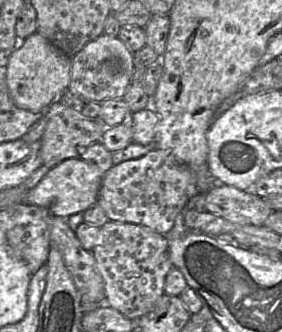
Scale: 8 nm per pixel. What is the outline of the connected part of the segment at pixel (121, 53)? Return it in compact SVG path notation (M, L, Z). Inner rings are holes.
M103 33L87 43L72 57L70 82L67 91L96 102L123 98L132 82L133 55L134 53L118 37Z

